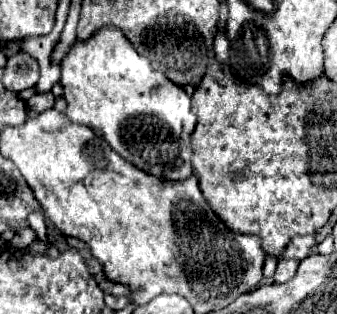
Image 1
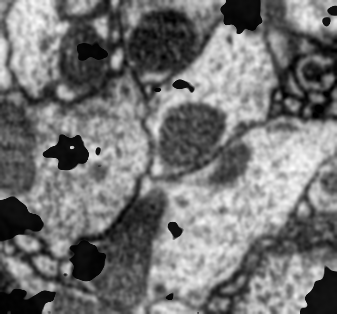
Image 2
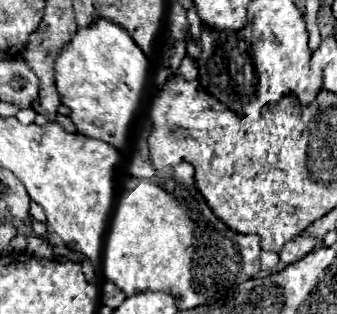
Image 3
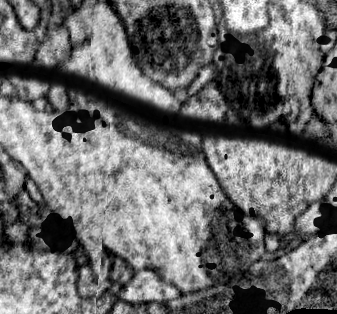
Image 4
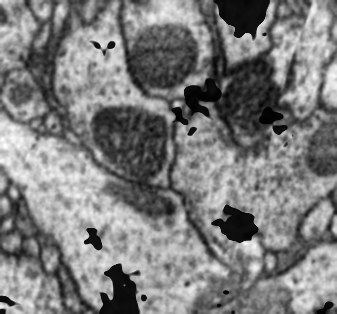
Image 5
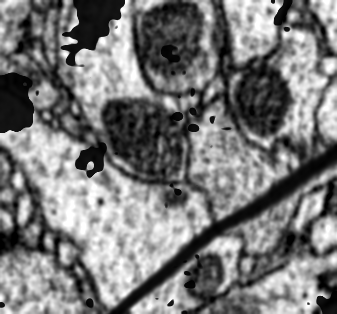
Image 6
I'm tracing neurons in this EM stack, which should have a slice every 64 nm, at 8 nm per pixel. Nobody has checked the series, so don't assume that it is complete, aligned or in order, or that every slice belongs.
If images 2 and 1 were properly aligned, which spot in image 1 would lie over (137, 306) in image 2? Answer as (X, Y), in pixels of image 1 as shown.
(199, 306)

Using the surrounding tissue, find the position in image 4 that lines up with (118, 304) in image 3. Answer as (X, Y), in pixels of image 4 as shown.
(128, 279)

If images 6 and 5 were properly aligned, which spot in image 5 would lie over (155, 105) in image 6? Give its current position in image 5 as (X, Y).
(144, 110)

